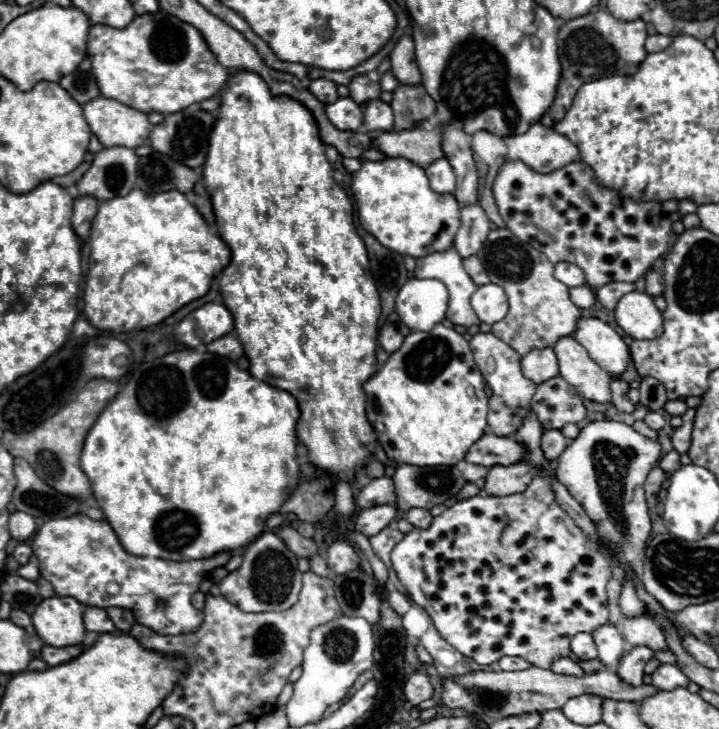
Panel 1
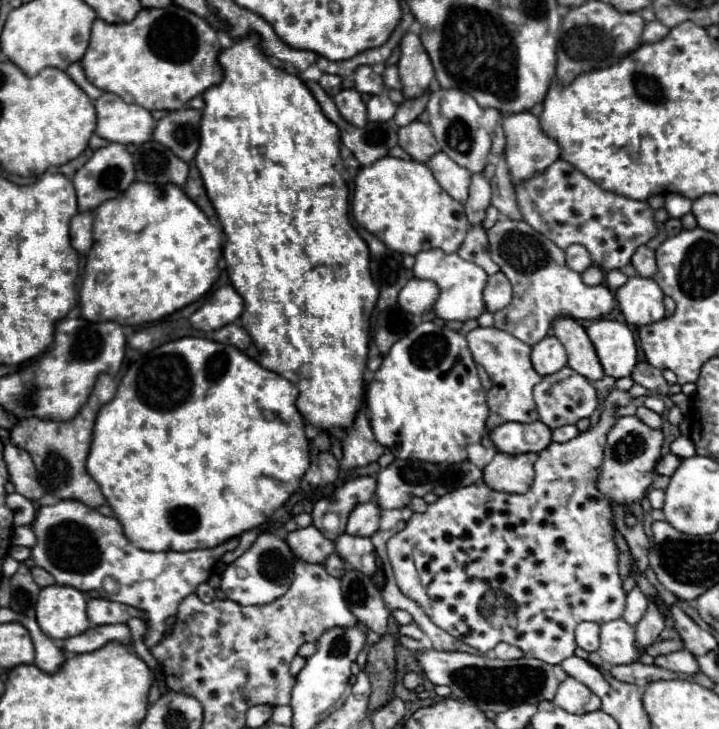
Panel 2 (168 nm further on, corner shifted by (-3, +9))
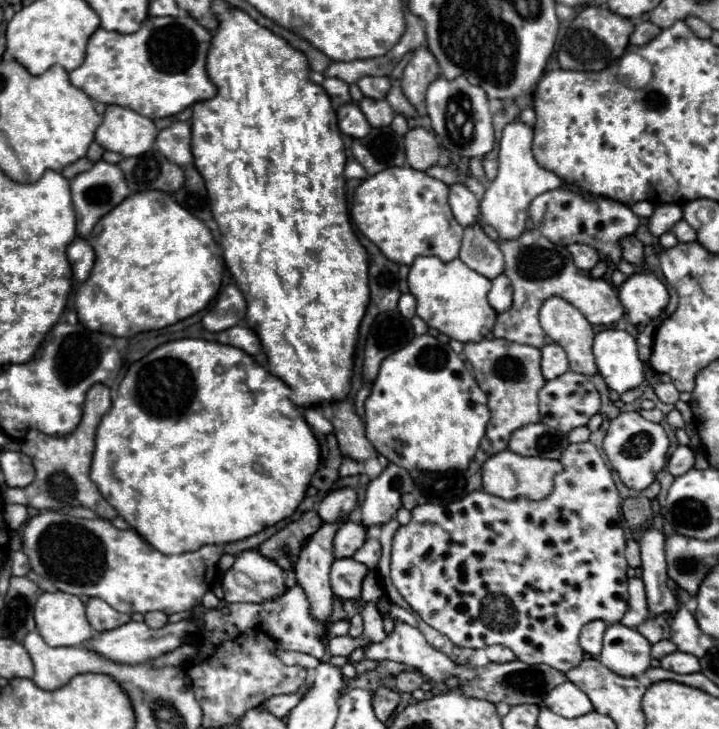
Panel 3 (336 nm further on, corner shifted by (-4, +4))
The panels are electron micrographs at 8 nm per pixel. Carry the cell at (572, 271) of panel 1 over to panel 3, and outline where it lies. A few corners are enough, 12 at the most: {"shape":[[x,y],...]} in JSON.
{"shape":[[573,243],[569,253],[583,271],[593,269],[599,253],[589,245]]}

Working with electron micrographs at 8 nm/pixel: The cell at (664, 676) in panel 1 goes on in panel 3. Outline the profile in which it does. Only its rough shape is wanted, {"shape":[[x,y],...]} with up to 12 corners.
{"shape":[[675,651],[661,659],[661,667],[675,673],[697,673],[699,659]]}

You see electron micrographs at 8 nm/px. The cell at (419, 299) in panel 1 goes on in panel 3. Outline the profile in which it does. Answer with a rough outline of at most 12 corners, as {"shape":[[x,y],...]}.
{"shape":[[411,293],[399,299],[399,311],[405,319],[415,317],[417,299]]}

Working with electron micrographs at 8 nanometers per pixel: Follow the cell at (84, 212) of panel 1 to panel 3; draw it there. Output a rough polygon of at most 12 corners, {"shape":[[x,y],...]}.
{"shape":[[75,237],[67,257],[75,281],[85,281],[93,267],[93,247]]}

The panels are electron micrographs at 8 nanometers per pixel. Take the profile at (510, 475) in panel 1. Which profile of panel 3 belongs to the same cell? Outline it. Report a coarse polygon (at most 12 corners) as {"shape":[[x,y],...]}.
{"shape":[[505,449],[483,463],[483,491],[501,499],[551,493],[559,461]]}

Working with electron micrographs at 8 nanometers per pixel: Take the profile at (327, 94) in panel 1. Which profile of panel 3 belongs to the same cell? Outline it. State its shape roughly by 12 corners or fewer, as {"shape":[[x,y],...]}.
{"shape":[[327,77],[321,87],[335,109],[351,101],[349,85]]}

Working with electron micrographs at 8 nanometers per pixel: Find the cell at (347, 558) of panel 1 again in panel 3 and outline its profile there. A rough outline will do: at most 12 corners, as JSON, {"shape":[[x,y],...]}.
{"shape":[[367,539],[355,551],[353,559],[377,569],[381,545],[377,539]]}

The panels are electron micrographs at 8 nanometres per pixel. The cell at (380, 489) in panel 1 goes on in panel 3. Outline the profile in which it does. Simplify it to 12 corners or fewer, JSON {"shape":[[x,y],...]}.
{"shape":[[351,487],[327,493],[317,513],[325,523],[341,523],[359,507]]}

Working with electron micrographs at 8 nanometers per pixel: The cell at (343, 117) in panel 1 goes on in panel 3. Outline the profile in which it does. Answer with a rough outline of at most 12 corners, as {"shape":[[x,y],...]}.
{"shape":[[357,103],[337,109],[339,129],[349,137],[365,137],[369,123]]}

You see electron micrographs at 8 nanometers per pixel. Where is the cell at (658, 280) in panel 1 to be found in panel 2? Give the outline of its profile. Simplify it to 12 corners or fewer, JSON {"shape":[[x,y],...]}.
{"shape":[[648,246],[632,254],[632,266],[640,276],[656,274],[656,258]]}

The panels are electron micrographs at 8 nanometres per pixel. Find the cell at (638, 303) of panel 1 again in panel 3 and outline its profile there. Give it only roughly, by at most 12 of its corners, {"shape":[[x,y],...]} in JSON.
{"shape":[[635,273],[619,287],[631,325],[647,325],[669,303],[665,285]]}

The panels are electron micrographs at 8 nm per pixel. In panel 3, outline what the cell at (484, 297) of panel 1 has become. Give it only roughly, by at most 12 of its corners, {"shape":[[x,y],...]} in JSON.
{"shape":[[505,275],[493,279],[489,303],[503,313],[513,303],[511,283]]}

